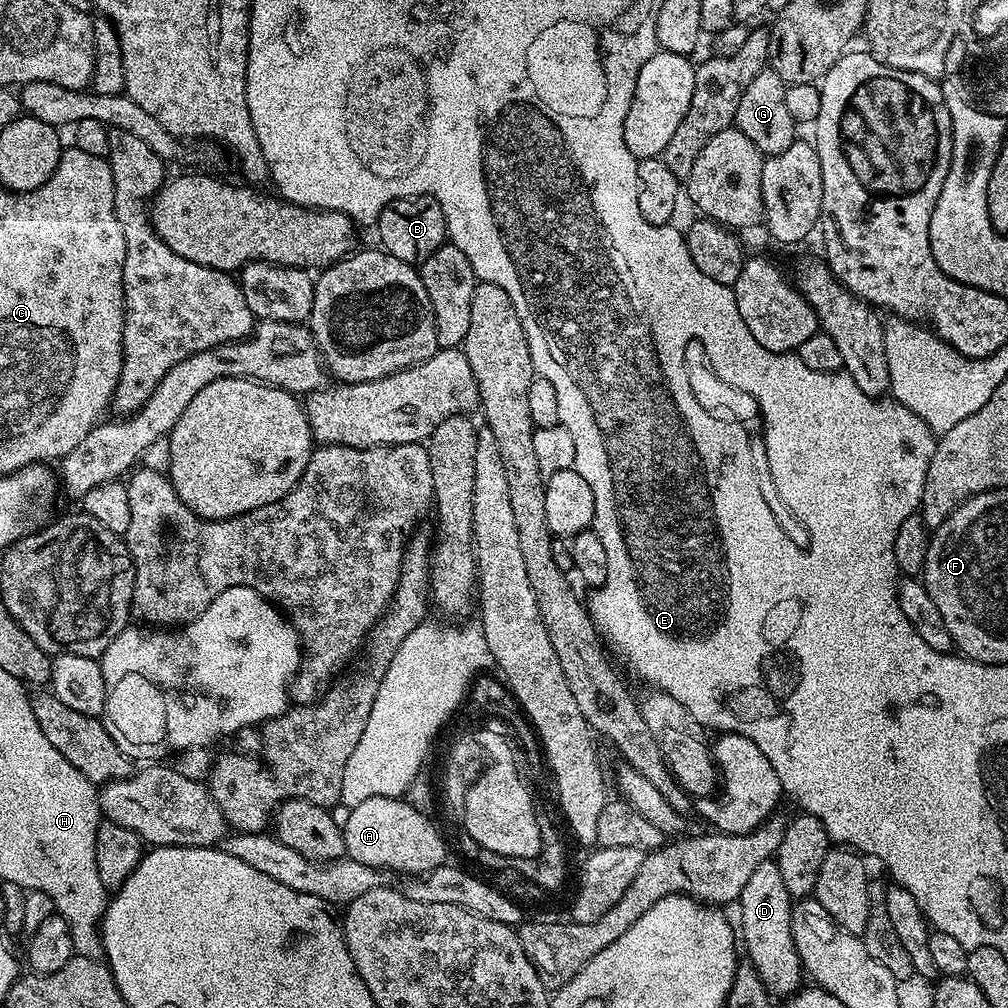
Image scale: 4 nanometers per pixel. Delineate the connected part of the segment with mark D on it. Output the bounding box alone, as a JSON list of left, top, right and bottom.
[738,859,802,998]

